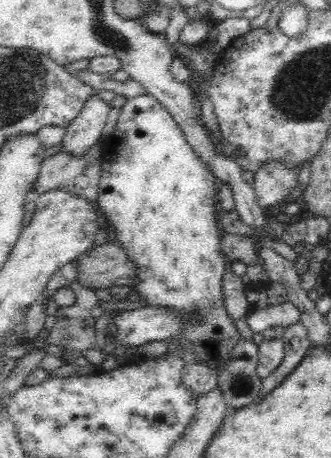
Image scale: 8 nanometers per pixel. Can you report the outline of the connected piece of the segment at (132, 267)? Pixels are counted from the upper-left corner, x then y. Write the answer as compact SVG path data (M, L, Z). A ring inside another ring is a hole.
M111 240L103 246L80 254L76 261L78 262L76 279L91 290L133 286L136 283L136 264L125 254L117 240Z

